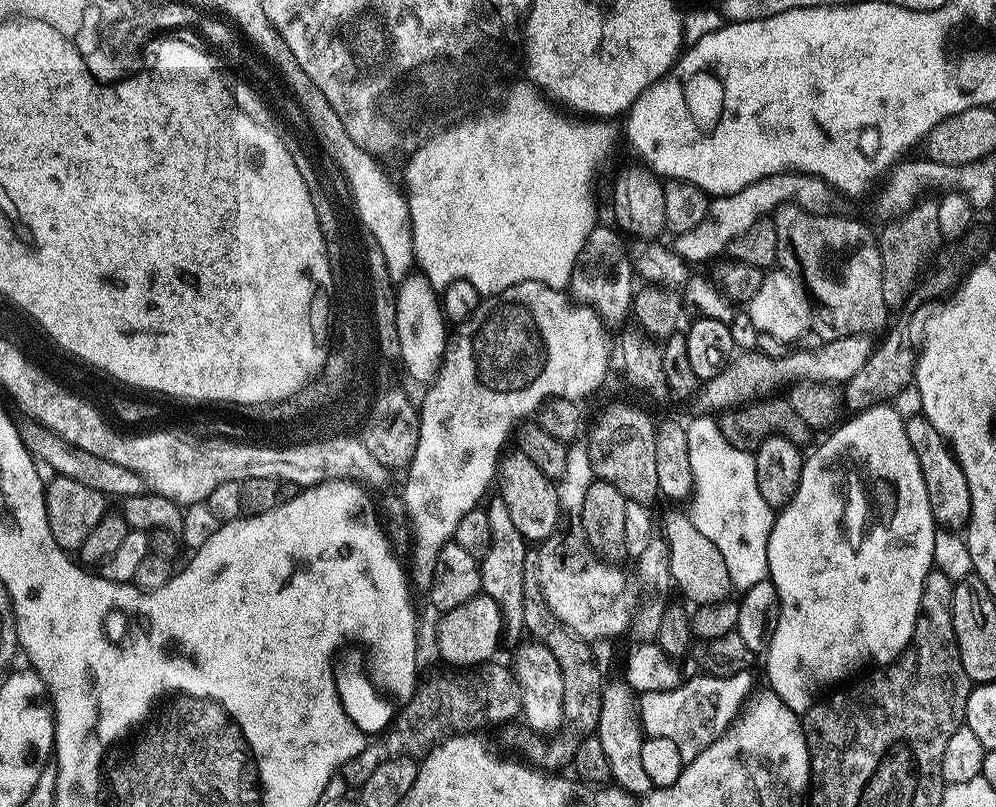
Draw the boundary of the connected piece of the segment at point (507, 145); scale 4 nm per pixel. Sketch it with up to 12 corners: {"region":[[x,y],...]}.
{"region":[[532,86],[402,184],[432,287],[567,289],[615,123]]}

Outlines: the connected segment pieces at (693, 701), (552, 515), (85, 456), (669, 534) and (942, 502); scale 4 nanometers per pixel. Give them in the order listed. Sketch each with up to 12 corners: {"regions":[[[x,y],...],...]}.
{"regions":[[[706,674],[645,692],[645,737],[670,738],[684,762],[740,715]],[[519,450],[496,465],[498,498],[525,541],[543,542],[560,496]],[[44,424],[19,425],[45,469],[105,498],[145,491],[143,478],[75,448]],[[668,512],[675,587],[693,605],[733,591],[726,562],[691,515]],[[924,415],[906,438],[937,525],[967,529],[970,486],[956,455]]]}

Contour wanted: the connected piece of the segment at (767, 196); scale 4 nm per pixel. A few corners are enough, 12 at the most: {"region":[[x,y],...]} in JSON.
{"region":[[779,172],[715,197],[694,230],[675,237],[689,265],[728,243],[783,204],[824,214],[833,185]]}

